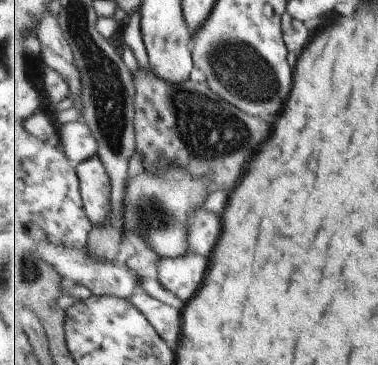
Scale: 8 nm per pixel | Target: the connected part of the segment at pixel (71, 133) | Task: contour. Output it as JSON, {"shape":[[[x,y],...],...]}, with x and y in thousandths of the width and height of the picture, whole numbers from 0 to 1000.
{"shape":[[[225,329],[172,337],[156,356],[153,395],[204,460],[241,430],[265,427],[265,389]]]}

